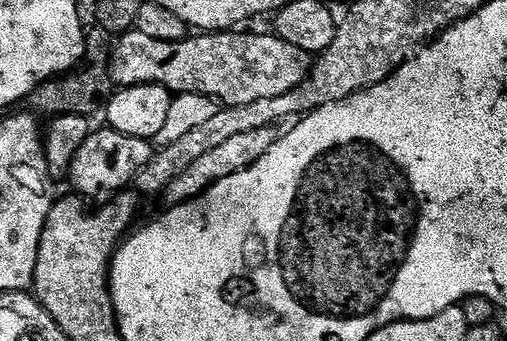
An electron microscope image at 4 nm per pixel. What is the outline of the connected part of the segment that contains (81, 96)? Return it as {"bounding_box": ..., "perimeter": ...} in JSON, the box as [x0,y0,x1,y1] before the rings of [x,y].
{"bounding_box":[27,36,115,119],"perimeter":[[[86,36],[85,56],[76,69],[51,81],[45,81],[27,99],[27,105],[34,114],[46,113],[46,118],[52,119],[63,115],[83,115],[89,117],[93,112],[100,110],[108,102],[115,92],[115,86],[111,79],[109,70],[109,55],[111,52],[111,41],[108,36],[101,37]]]}

